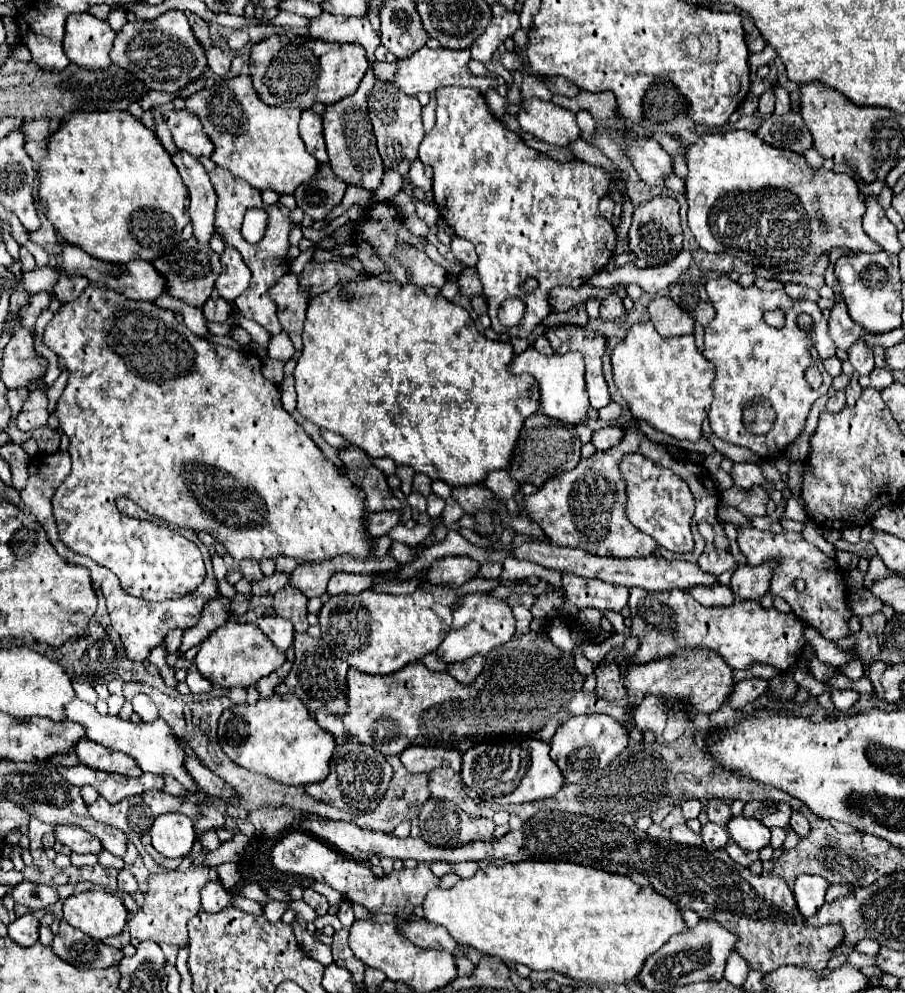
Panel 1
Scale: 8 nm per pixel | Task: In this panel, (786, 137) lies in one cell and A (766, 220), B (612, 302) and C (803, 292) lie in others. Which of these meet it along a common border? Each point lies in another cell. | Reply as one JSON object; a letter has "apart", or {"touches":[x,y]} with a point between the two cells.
{"A":{"touches":[775,146]},"B":"apart","C":"apart"}

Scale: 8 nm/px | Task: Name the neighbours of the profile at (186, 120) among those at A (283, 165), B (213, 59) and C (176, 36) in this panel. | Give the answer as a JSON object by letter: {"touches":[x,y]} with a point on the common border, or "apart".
{"A":{"touches":[203,129]},"B":"apart","C":"apart"}

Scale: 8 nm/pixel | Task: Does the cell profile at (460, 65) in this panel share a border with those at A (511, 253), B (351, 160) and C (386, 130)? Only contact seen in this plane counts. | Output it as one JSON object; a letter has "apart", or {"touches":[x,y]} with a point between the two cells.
{"A":{"touches":[472,88]},"B":{"touches":[373,72]},"C":{"touches":[397,87]}}

